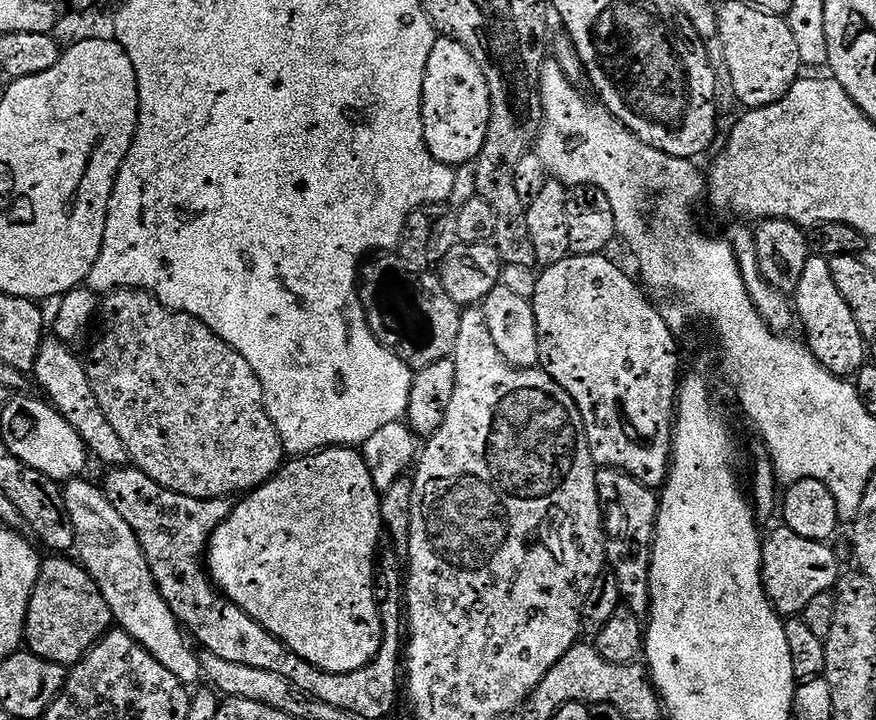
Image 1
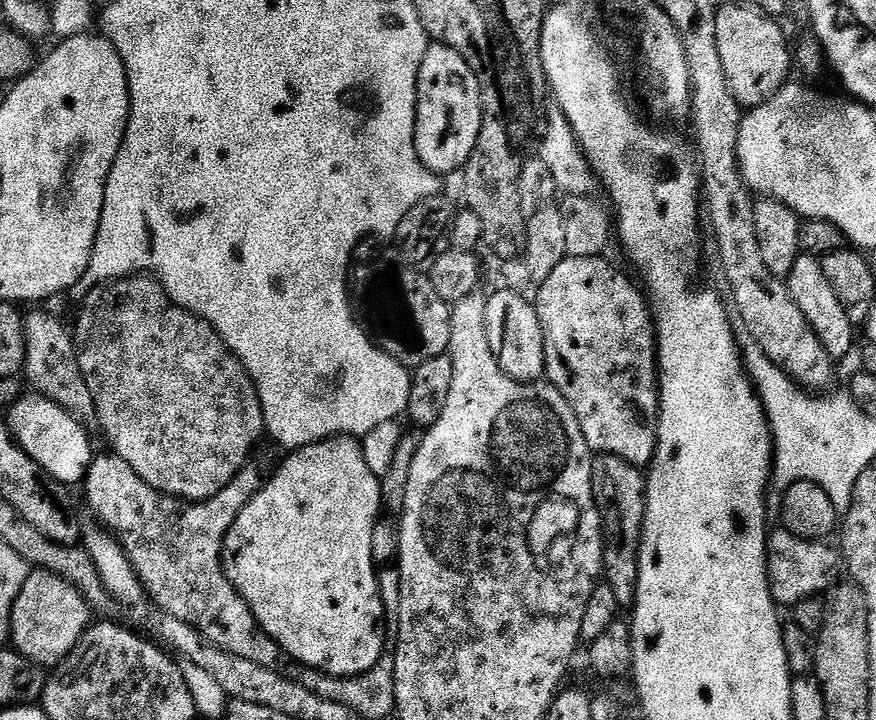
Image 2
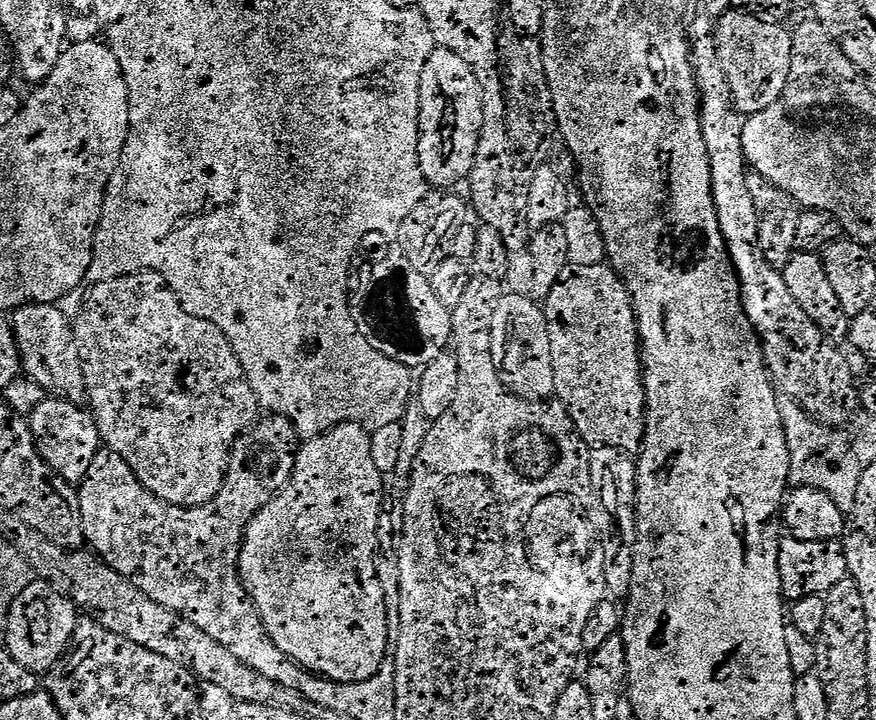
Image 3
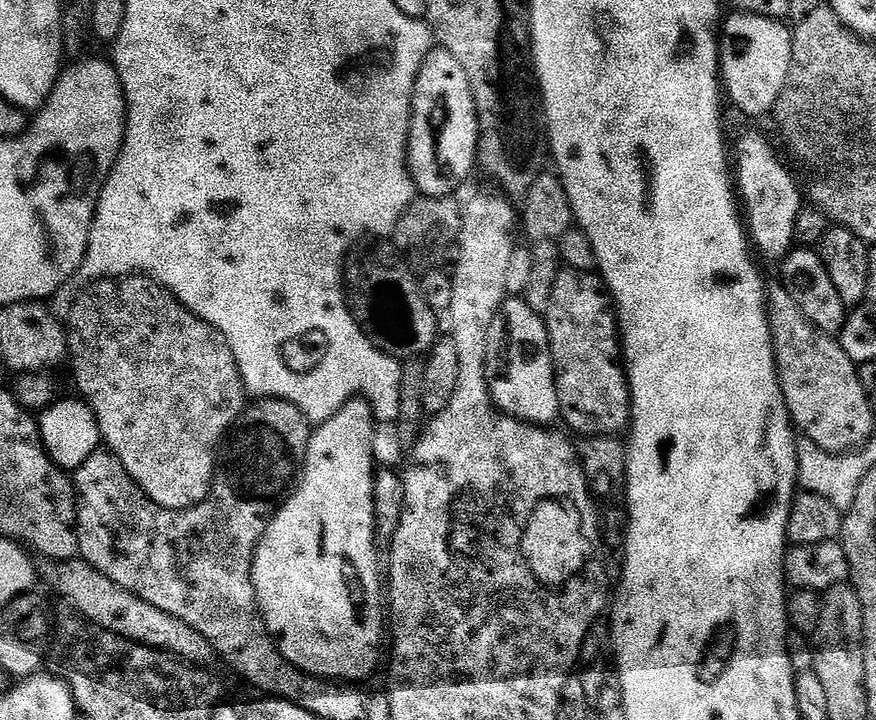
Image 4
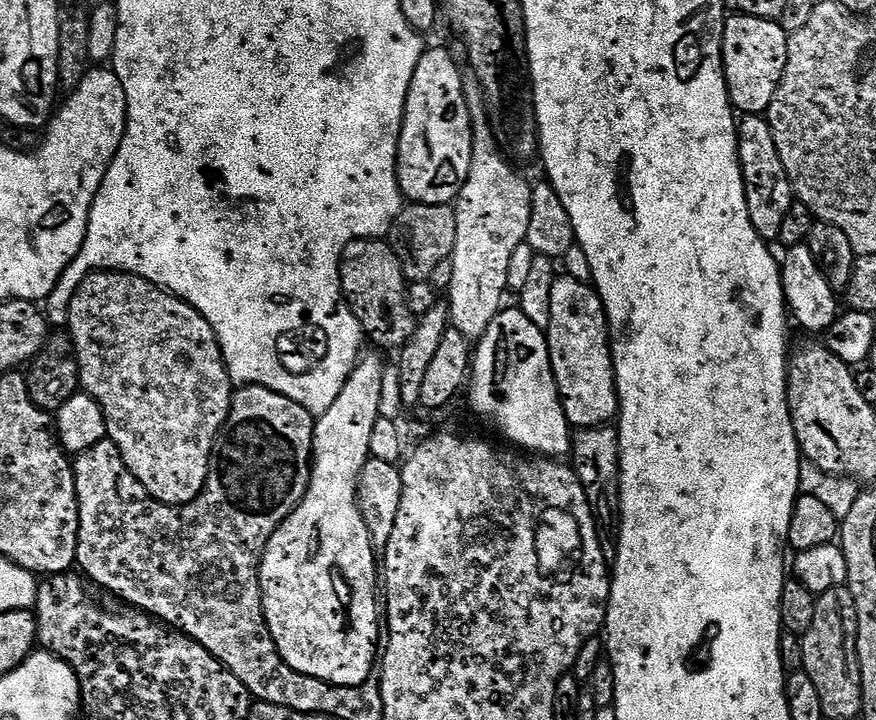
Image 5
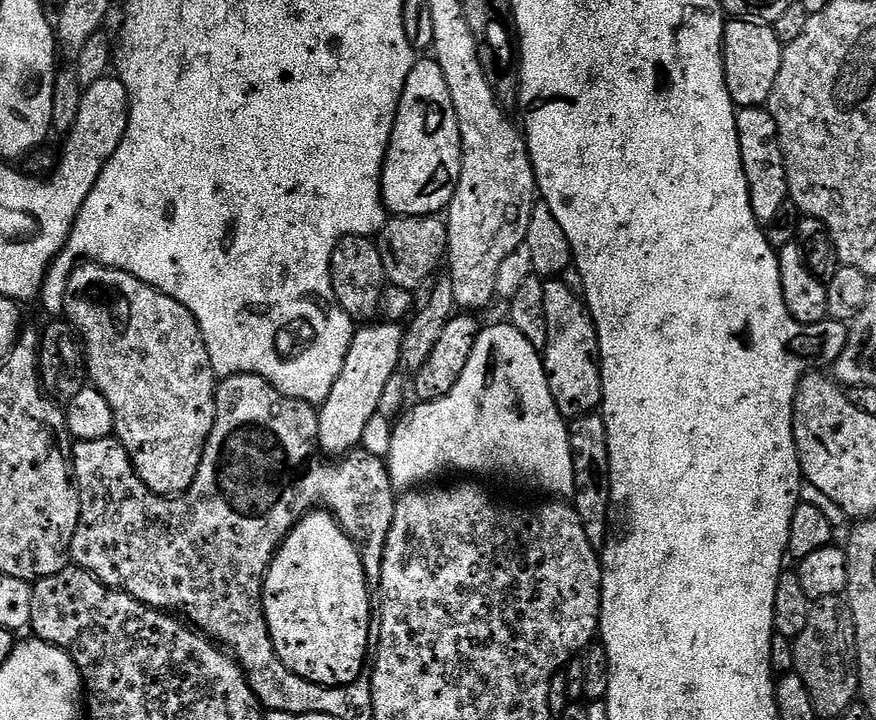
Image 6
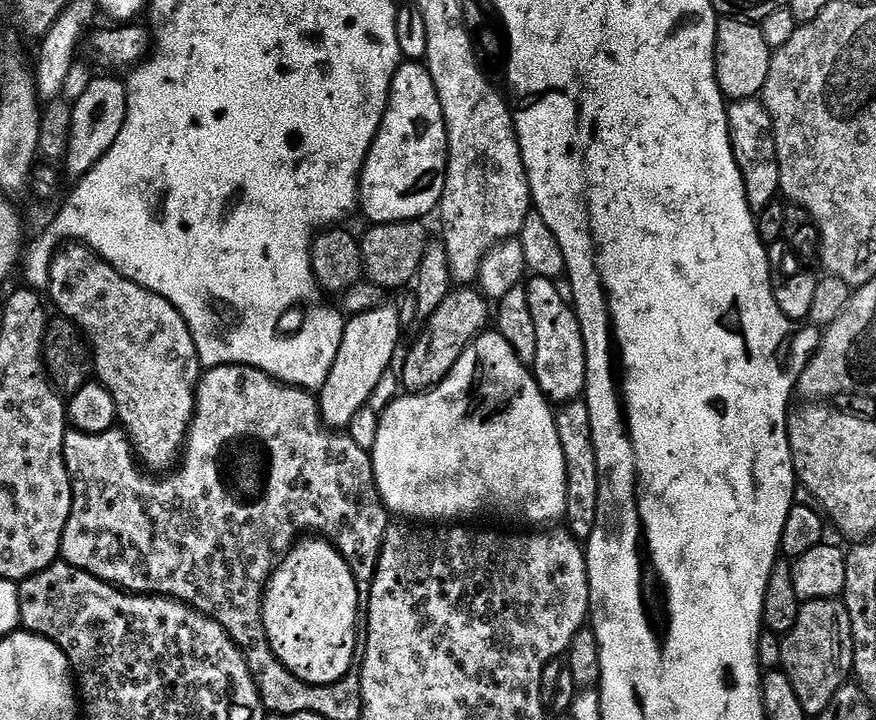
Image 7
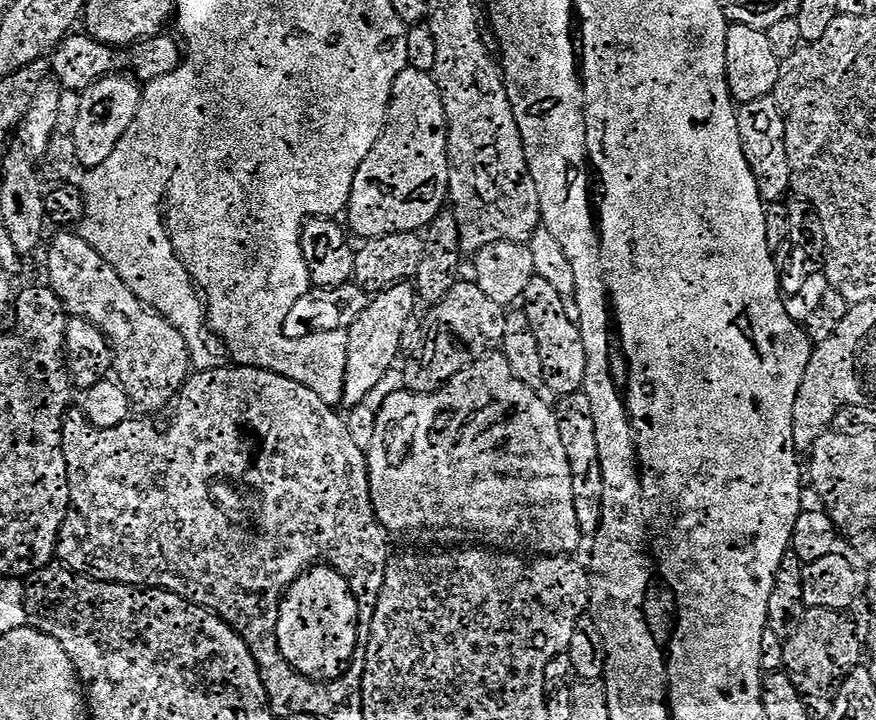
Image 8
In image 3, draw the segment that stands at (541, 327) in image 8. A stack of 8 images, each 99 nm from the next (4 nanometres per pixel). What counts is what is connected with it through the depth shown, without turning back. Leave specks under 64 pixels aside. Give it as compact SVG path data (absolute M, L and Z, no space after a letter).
M607 263L598 266L569 264L562 270L558 282L554 282L554 290L550 290L550 294L542 302L542 307L550 334L550 358L554 366L555 395L558 397L559 403L563 404L570 414L576 427L576 433L590 446L617 448L629 454L639 453L640 449L644 447L644 419L648 411L646 410L646 396L644 394L644 366L640 363L640 331L636 325L636 311L632 305L632 295L626 290L624 280Z

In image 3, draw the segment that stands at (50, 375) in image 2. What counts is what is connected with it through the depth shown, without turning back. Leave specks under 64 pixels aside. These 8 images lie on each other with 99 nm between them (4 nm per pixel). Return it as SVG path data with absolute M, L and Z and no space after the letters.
M23 304L21 308L11 313L10 319L14 338L18 342L23 375L34 378L34 382L38 382L38 386L42 386L42 390L49 397L83 405L88 399L88 391L86 390L86 378L82 378L82 358L78 354L76 330L70 316L67 316L56 304Z

